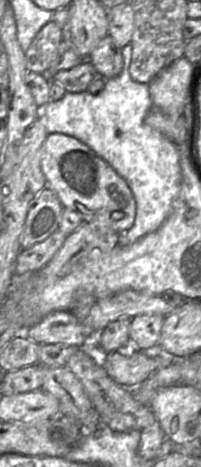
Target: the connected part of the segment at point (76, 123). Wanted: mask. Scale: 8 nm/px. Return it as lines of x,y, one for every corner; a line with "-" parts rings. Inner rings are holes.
131,44
125,45
121,50
124,59
123,69
118,76
106,79
102,91
97,94
88,91
66,92
61,99
38,106
37,118
44,124
47,134
62,133
77,138
104,159
126,181
136,201
133,226
126,233
119,234
119,245
128,246
156,231
164,223
180,189
181,169
179,147
144,121
153,102
149,94
149,84
134,81
130,76

